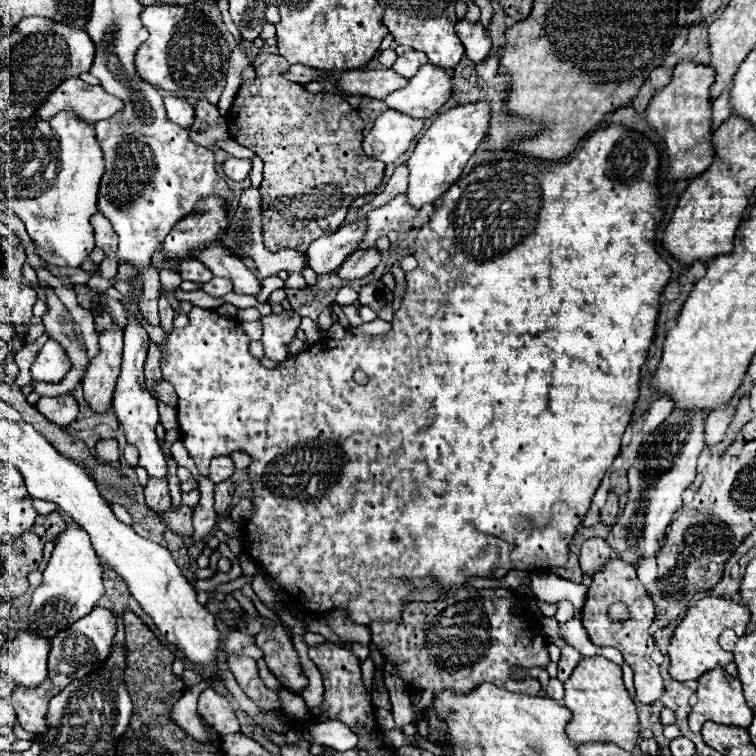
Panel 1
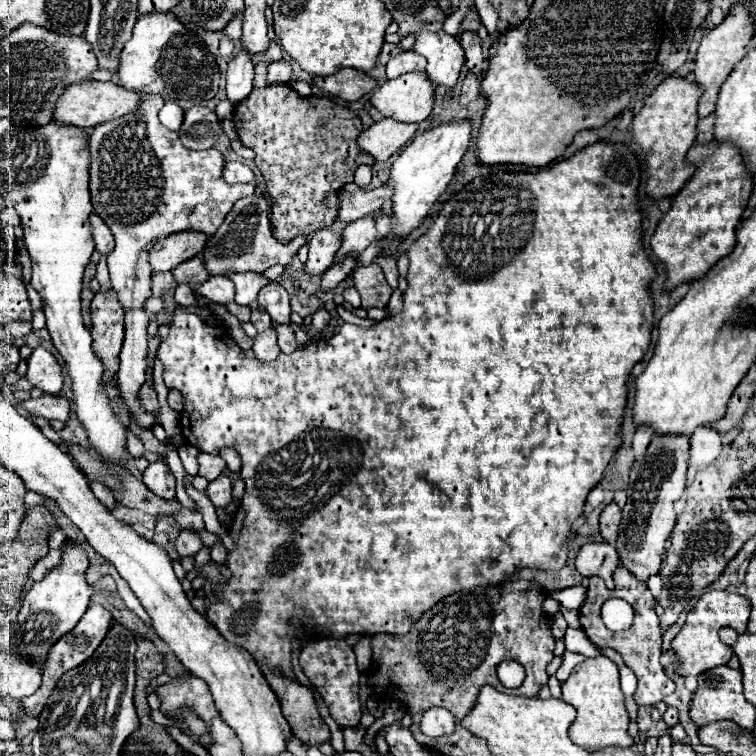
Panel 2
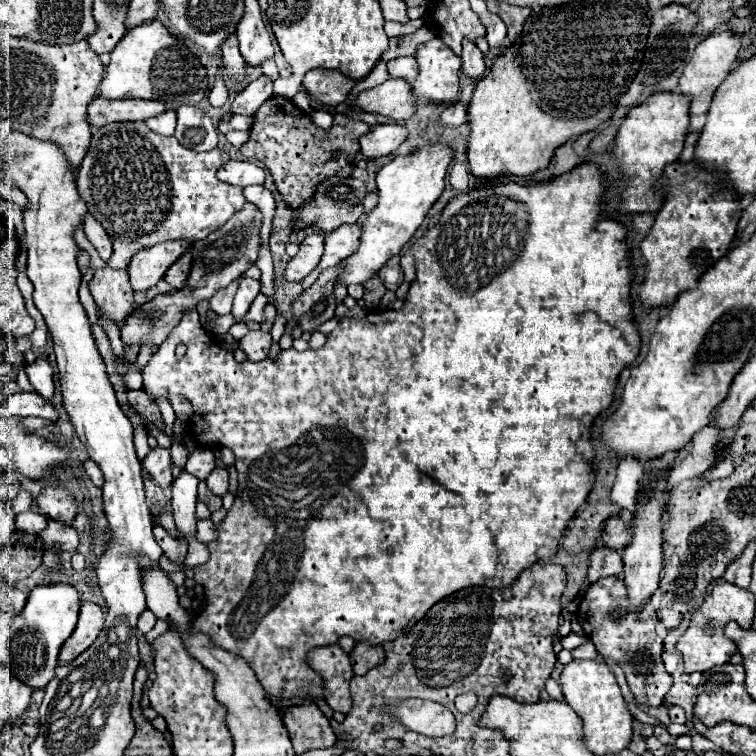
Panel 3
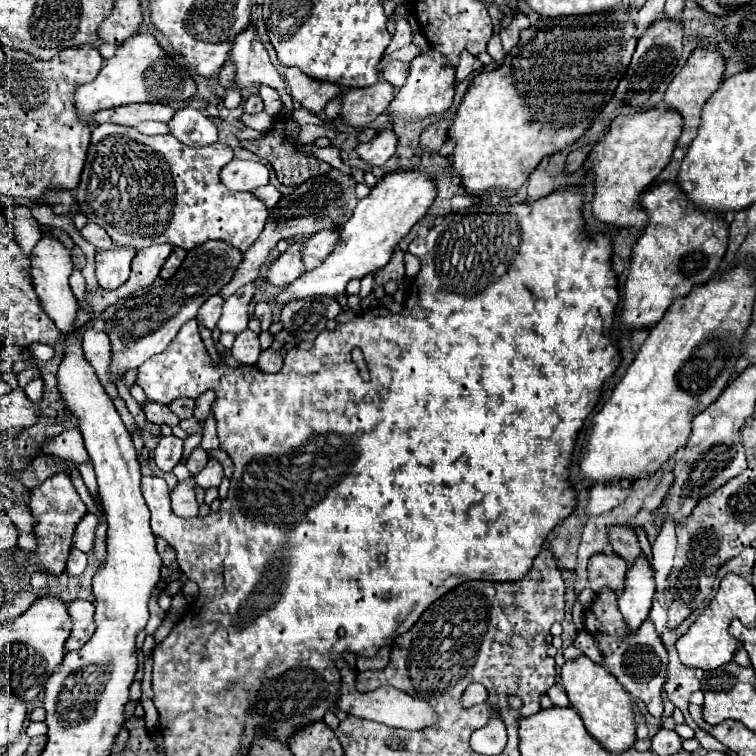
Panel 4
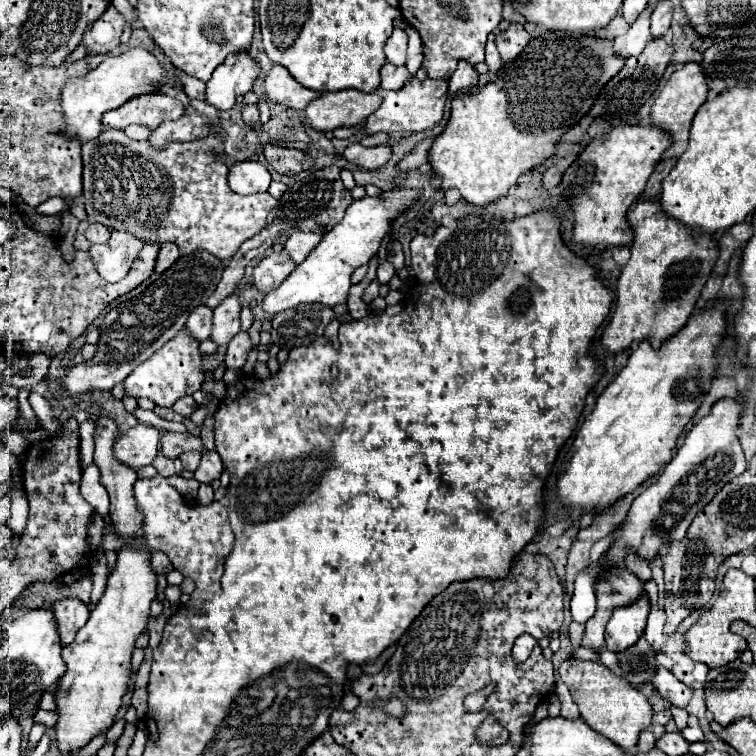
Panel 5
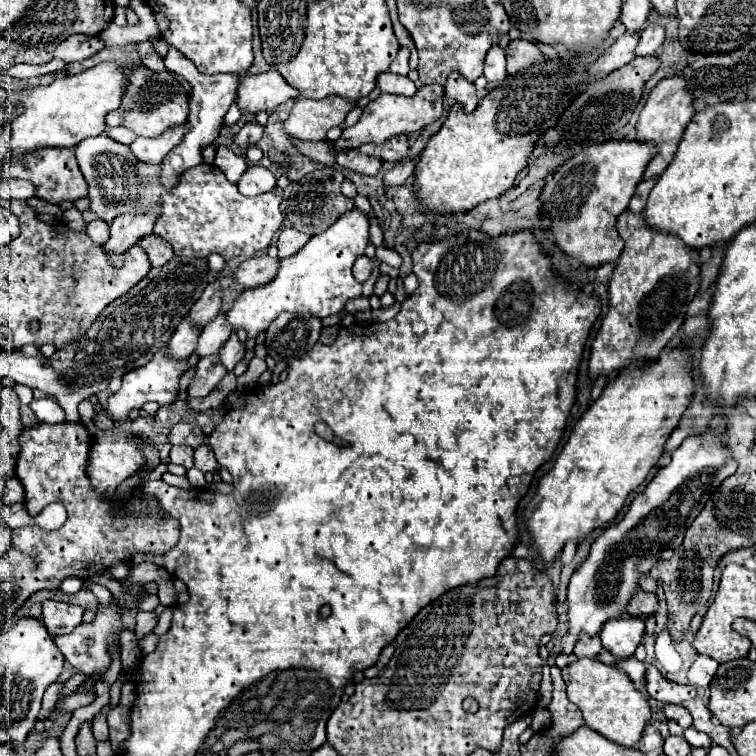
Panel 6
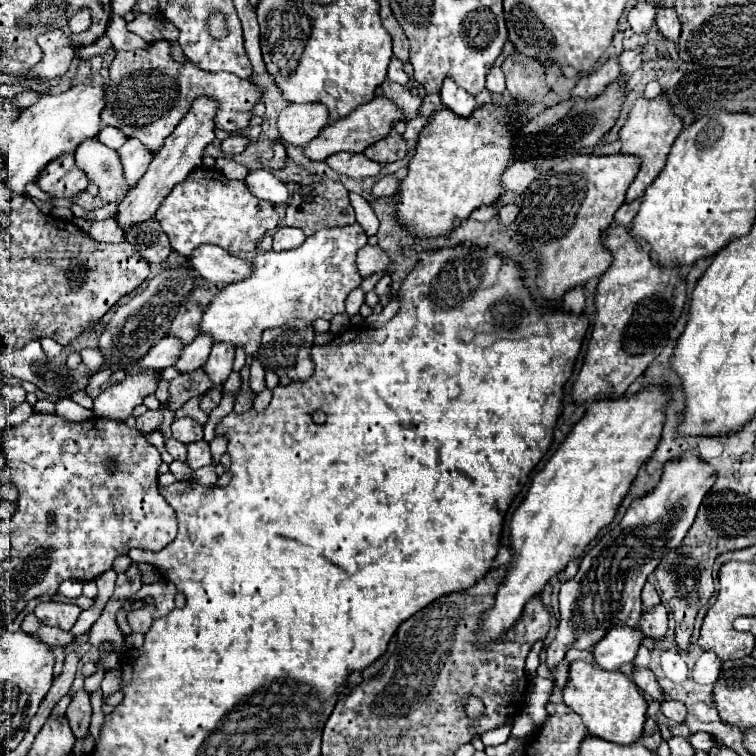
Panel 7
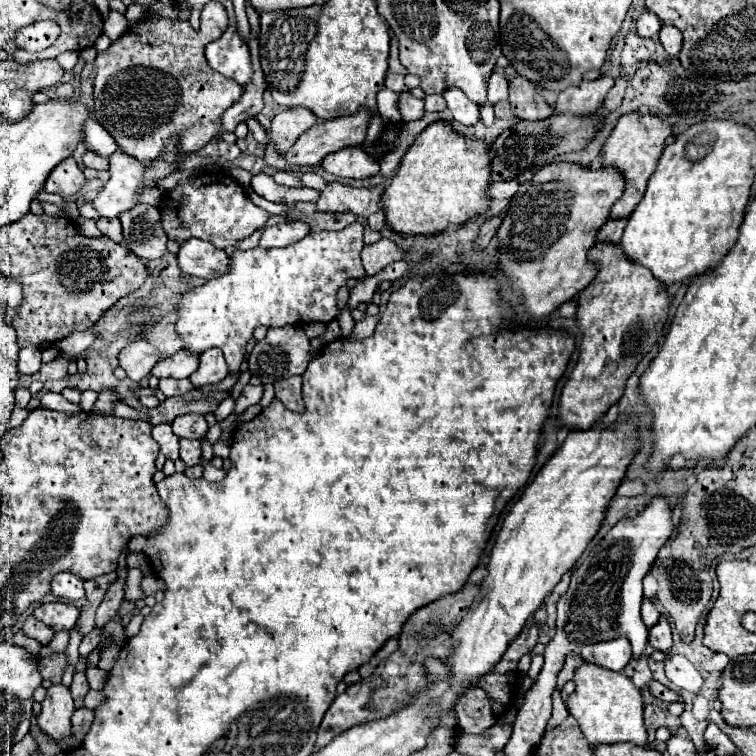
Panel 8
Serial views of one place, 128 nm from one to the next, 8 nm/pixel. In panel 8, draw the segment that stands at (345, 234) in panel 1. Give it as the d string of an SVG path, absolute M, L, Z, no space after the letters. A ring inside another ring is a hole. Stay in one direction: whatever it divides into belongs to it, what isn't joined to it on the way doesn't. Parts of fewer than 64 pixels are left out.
M190 238L180 246L178 266L186 274L208 280L224 272L224 268L228 266L228 254L200 238Z

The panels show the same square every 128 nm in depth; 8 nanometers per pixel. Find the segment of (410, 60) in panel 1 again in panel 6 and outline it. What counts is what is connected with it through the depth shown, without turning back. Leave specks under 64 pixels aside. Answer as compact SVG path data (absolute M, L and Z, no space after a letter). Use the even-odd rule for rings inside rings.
M384 72L378 76L378 86L382 92L388 92L388 94L400 94L400 96L414 96L416 94L416 86L410 78L392 76L390 72Z

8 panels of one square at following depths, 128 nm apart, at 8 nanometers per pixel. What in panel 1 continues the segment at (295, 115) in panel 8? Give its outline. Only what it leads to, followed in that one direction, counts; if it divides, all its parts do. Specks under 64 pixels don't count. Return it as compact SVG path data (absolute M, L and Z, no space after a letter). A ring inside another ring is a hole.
M434 64L422 66L404 88L394 90L384 98L386 108L412 118L430 118L450 98L452 74Z

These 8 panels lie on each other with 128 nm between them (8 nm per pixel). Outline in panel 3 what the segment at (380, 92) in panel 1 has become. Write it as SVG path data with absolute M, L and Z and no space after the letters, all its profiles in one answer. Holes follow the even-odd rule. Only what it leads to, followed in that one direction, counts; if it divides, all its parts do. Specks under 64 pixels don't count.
M310 70L304 74L302 86L318 106L336 106L344 102L346 94L354 86L354 80L336 70Z

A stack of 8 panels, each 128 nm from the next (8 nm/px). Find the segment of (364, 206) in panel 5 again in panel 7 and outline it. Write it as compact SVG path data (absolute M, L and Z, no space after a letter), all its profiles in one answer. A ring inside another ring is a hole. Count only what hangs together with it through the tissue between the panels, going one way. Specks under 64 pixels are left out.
M352 224L320 230L292 250L256 254L252 260L252 274L218 290L204 308L198 332L212 336L214 342L228 342L234 348L242 346L244 352L252 356L266 328L278 328L296 318L314 322L316 318L330 320L342 314L346 296L362 282L356 268L356 252L366 246L366 240L368 236L364 236L362 226Z

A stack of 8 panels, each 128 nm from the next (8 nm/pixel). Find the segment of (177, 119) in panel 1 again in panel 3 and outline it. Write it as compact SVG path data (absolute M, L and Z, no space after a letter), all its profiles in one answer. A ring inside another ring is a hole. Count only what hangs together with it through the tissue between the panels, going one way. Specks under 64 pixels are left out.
M166 110L160 116L148 118L146 120L146 126L152 132L156 132L156 134L174 134L174 128L176 128L176 112L174 110Z

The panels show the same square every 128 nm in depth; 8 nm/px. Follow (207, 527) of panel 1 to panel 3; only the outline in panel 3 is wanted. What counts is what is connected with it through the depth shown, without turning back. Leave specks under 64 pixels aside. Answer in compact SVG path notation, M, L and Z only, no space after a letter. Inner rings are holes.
M156 526L154 528L154 538L156 542L160 544L164 556L174 562L174 564L184 564L184 558L186 558L186 550L188 550L188 544L186 542L178 542L176 538L168 536L168 532L164 532L164 528Z

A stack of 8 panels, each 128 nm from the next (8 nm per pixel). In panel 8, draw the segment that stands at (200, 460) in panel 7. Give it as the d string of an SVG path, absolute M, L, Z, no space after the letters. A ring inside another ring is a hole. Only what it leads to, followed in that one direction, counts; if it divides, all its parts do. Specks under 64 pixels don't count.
M180 438L180 460L186 466L194 466L200 462L200 440L188 440Z

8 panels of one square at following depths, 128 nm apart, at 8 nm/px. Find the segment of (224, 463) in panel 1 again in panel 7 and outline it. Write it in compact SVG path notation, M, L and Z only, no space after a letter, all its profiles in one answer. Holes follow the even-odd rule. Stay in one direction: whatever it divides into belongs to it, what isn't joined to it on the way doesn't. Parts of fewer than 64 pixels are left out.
M170 436L170 438L164 440L164 448L170 452L170 456L174 460L182 460L182 462L186 460L186 446L182 442L178 442L174 436Z

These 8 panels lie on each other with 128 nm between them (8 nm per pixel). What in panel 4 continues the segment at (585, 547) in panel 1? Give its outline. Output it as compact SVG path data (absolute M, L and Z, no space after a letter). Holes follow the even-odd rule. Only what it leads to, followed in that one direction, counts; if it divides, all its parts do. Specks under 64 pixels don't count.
M596 554L588 562L590 588L598 594L602 588L612 588L612 592L622 592L626 584L628 564L616 554Z

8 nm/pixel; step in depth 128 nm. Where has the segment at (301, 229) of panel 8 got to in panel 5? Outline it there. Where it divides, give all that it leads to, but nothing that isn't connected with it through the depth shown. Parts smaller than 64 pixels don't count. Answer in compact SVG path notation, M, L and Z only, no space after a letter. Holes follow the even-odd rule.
M296 230L296 232L292 232L292 234L288 236L288 240L284 242L284 250L288 252L288 256L290 256L296 264L300 264L300 262L312 252L312 246L316 246L316 244L320 242L320 238L322 238L322 234Z

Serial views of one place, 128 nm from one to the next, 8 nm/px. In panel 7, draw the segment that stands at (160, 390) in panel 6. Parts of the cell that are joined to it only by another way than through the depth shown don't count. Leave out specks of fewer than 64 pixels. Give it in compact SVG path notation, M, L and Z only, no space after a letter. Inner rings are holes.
M126 372L126 380L110 384L94 398L94 416L126 420L134 406L142 404L144 396L154 394L158 384L158 372Z

